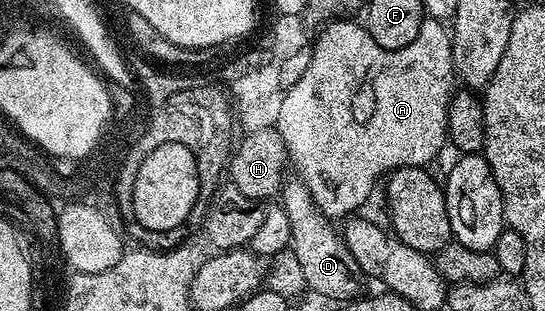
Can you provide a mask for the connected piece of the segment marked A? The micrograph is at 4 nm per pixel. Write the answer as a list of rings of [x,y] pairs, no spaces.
[[[430,17],[424,18],[417,37],[413,37],[413,41],[409,45],[405,45],[405,49],[397,49],[396,51],[381,49],[381,45],[377,45],[377,41],[373,41],[373,37],[366,29],[359,29],[359,31],[323,31],[320,33],[315,47],[310,48],[311,60],[305,69],[305,73],[301,73],[301,81],[297,81],[297,85],[293,85],[284,93],[277,130],[284,141],[284,145],[287,146],[290,162],[292,164],[295,162],[295,167],[299,170],[296,171],[298,178],[302,179],[303,184],[309,189],[309,193],[321,214],[326,215],[332,221],[354,216],[358,212],[355,210],[370,197],[371,190],[374,189],[375,182],[379,178],[382,180],[399,167],[426,168],[430,165],[429,163],[438,157],[443,143],[445,147],[449,139],[447,133],[447,107],[451,104],[453,88],[457,83],[451,46],[452,32],[440,20]]]

